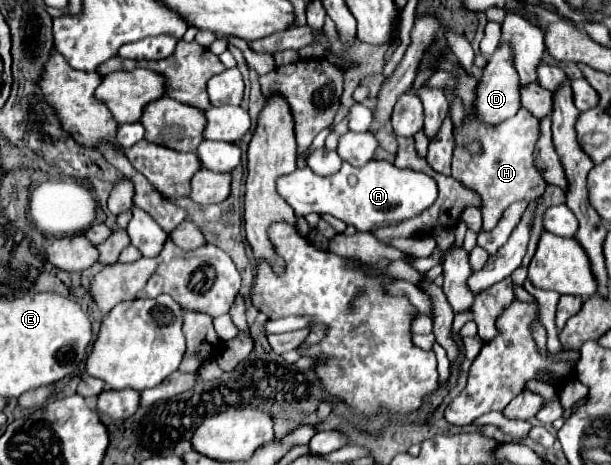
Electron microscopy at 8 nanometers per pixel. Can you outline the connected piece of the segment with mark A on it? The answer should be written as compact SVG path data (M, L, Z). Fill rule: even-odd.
M370 160L362 168L354 168L344 162L334 176L326 178L316 176L308 166L304 166L288 176L280 176L276 180L276 190L284 200L288 200L298 216L306 216L310 212L330 214L346 224L352 224L360 232L370 232L380 224L392 226L414 218L430 208L438 196L436 182L428 174L398 168L388 160Z

